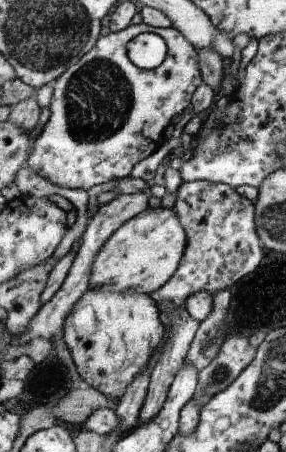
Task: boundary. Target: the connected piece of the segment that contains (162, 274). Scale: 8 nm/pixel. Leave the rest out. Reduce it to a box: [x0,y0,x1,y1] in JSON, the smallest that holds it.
[91,208,188,296]

